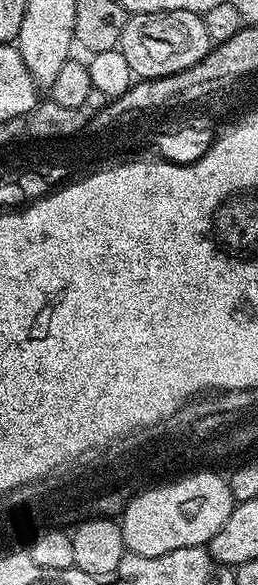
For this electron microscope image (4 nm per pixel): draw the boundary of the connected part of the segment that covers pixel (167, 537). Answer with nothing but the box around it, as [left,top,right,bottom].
[118,475,233,557]

